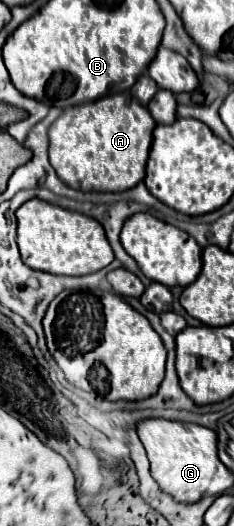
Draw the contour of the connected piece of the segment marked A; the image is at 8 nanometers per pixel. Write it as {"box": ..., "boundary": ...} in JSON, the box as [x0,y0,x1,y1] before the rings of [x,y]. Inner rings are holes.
{"box":[50,91,156,191],"boundary":[[[128,91],[106,95],[90,103],[74,105],[66,109],[50,127],[50,163],[58,177],[72,189],[80,191],[126,191],[144,179],[146,159],[152,143],[152,131],[156,127],[150,111],[134,99]]]}

